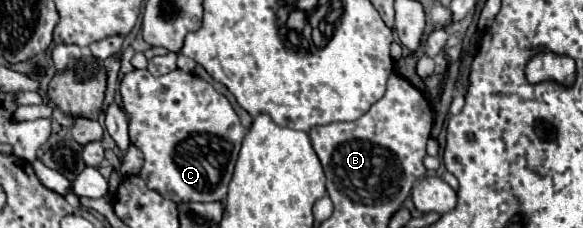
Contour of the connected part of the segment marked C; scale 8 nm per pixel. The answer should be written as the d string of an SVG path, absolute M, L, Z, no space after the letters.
M134 69L124 75L122 85L122 105L128 113L128 127L132 145L144 153L144 165L140 177L152 191L158 191L164 199L182 201L222 201L228 193L228 183L234 175L234 163L246 129L242 127L230 101L218 93L208 81L194 73L174 69L166 75L154 77L146 69Z

